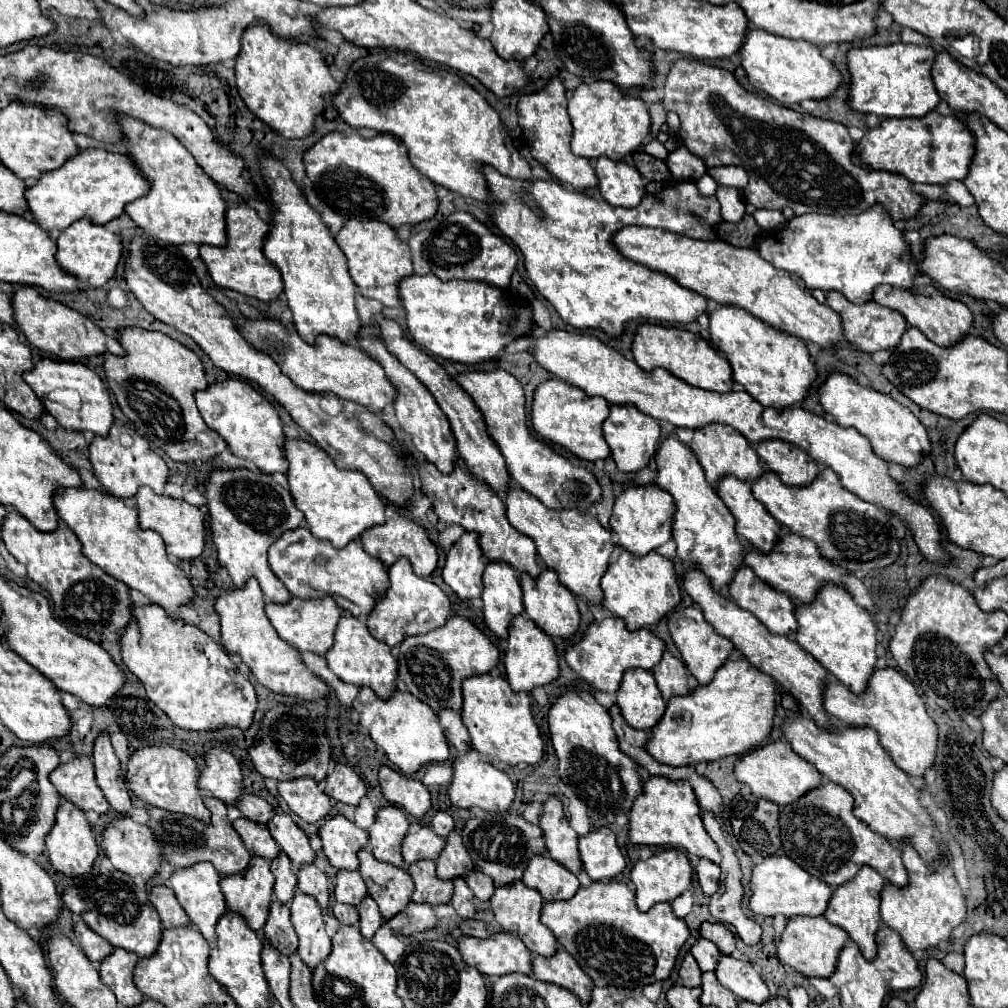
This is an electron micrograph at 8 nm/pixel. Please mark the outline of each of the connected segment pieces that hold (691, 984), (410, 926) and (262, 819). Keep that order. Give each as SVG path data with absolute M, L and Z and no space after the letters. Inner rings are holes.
M688 952L682 960L682 966L680 966L680 978L682 982L688 986L688 988L696 988L702 984L702 970L696 962L696 958Z
M410 904L406 912L402 912L398 918L392 918L384 926L390 926L394 932L400 934L416 934L434 928L438 922L436 912L430 904Z
M244 794L242 796L242 806L238 806L238 810L244 814L244 818L250 818L256 824L268 824L274 816L274 808L262 800L260 796L254 794Z

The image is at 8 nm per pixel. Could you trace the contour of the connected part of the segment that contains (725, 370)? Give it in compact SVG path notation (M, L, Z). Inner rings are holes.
M642 324L634 336L632 344L632 354L636 364L652 372L654 368L664 368L672 376L684 380L690 386L702 388L702 390L714 390L714 392L730 392L732 390L732 368L726 358L720 358L718 352L700 336L688 332L688 330L678 330L678 328L664 328L664 326L654 326L654 324Z

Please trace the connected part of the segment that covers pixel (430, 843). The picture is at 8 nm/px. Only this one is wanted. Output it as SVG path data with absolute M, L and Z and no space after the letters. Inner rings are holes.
M422 826L418 832L410 832L402 842L402 856L406 864L414 864L418 860L436 860L444 850L446 840L432 832L430 826Z

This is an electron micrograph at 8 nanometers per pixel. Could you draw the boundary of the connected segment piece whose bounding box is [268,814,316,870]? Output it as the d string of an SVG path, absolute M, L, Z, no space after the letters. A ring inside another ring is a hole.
M276 814L268 826L272 838L278 842L280 850L290 858L294 870L316 862L316 852L310 848L308 836L294 824L288 814Z

